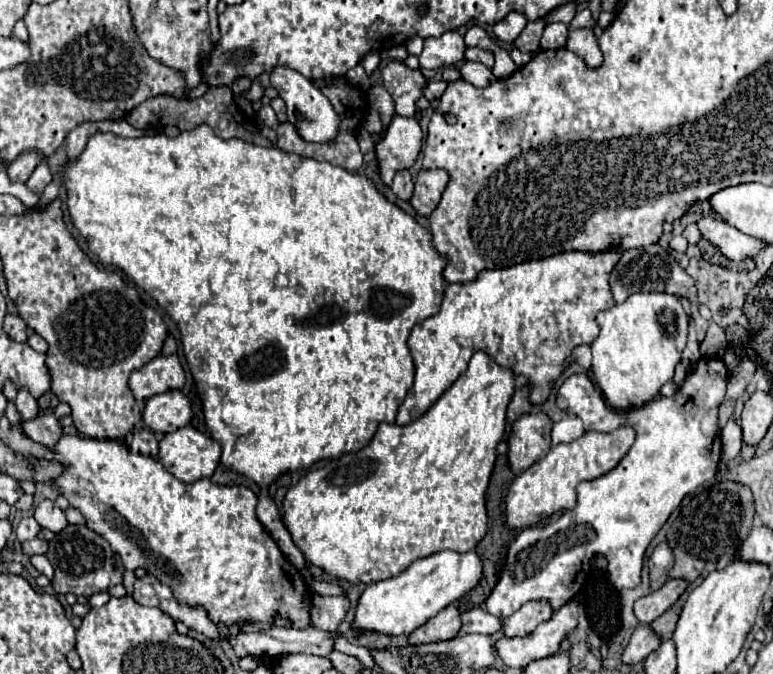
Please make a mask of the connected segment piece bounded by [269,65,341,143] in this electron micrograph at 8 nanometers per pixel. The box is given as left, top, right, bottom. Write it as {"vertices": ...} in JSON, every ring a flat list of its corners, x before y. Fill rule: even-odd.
{"vertices":[[279,65,271,71,269,75,271,87,277,89,279,97,287,103,287,119,297,127,299,135,305,141,317,141,317,143,325,143,325,141,333,141,337,131,339,131,339,117,333,109,333,105,329,103,329,99,301,73,297,73,295,69,289,69,285,65]]}

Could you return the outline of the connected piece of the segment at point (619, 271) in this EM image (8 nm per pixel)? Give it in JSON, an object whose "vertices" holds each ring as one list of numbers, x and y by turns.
{"vertices":[[657,243,643,247,643,249,627,249,621,253,621,259,611,271,609,277,611,293,615,303,625,301,631,293,649,293,649,291,663,291,663,293,673,293,673,295,687,295,689,301,697,299,695,285,691,277,679,267,679,263]]}

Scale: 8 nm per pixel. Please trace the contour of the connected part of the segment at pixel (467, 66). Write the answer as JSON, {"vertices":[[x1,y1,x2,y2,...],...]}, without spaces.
{"vertices":[[465,61,463,63,461,77,467,83,475,85,475,87,487,87,487,85,491,85,495,81,493,71,487,65,483,65,483,63,471,63,471,61]]}

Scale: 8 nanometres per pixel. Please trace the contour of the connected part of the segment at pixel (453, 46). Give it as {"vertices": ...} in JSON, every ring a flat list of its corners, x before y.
{"vertices":[[445,31,441,37,427,37,419,55,421,69,441,69,455,65,465,57,465,43,457,31]]}

